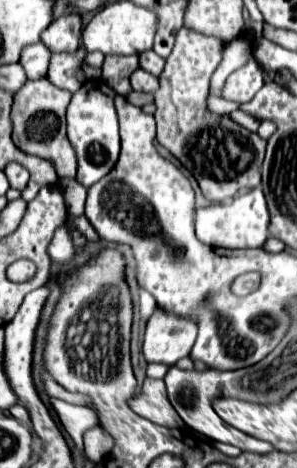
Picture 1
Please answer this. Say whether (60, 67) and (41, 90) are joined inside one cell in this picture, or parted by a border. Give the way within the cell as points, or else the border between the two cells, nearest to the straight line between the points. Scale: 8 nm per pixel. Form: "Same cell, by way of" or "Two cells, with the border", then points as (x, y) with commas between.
Two cells, with the border (46, 78), (49, 79), (49, 81), (51, 81), (51, 83), (55, 85), (55, 87), (59, 87), (59, 89), (70, 91), (72, 94)

